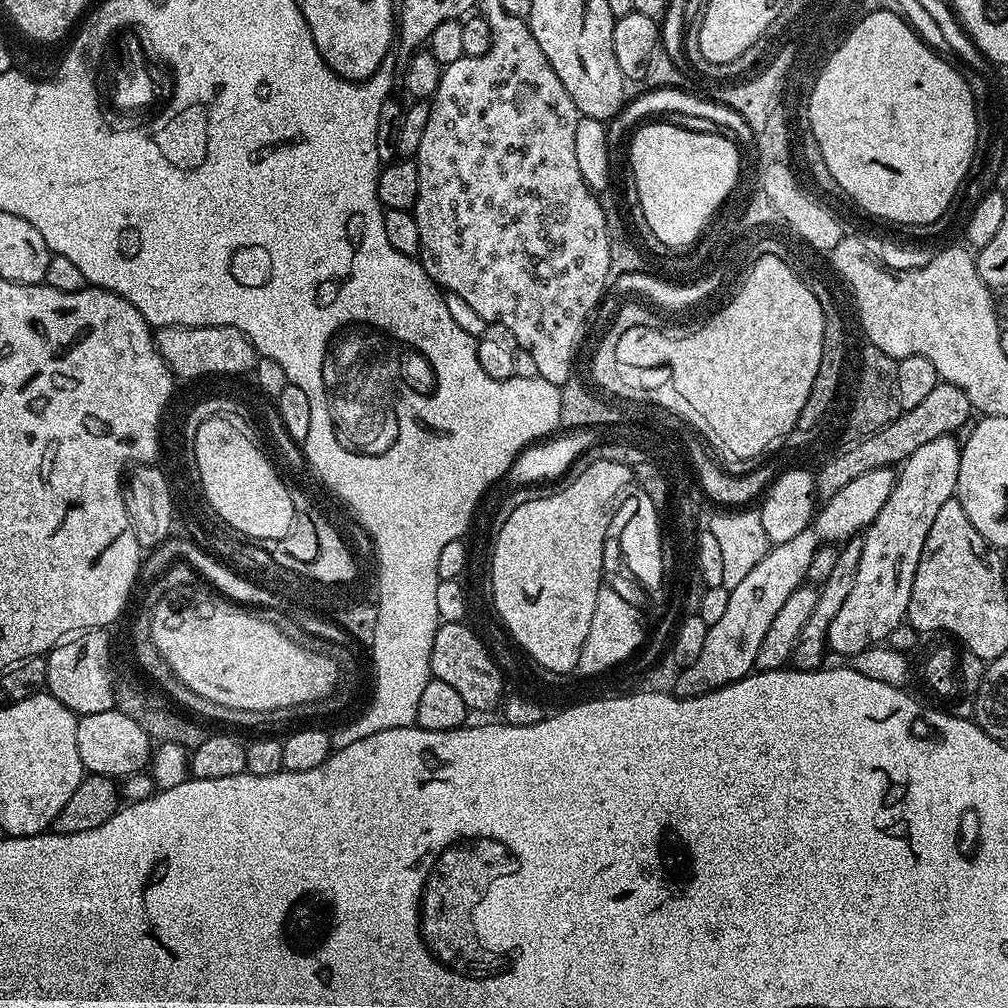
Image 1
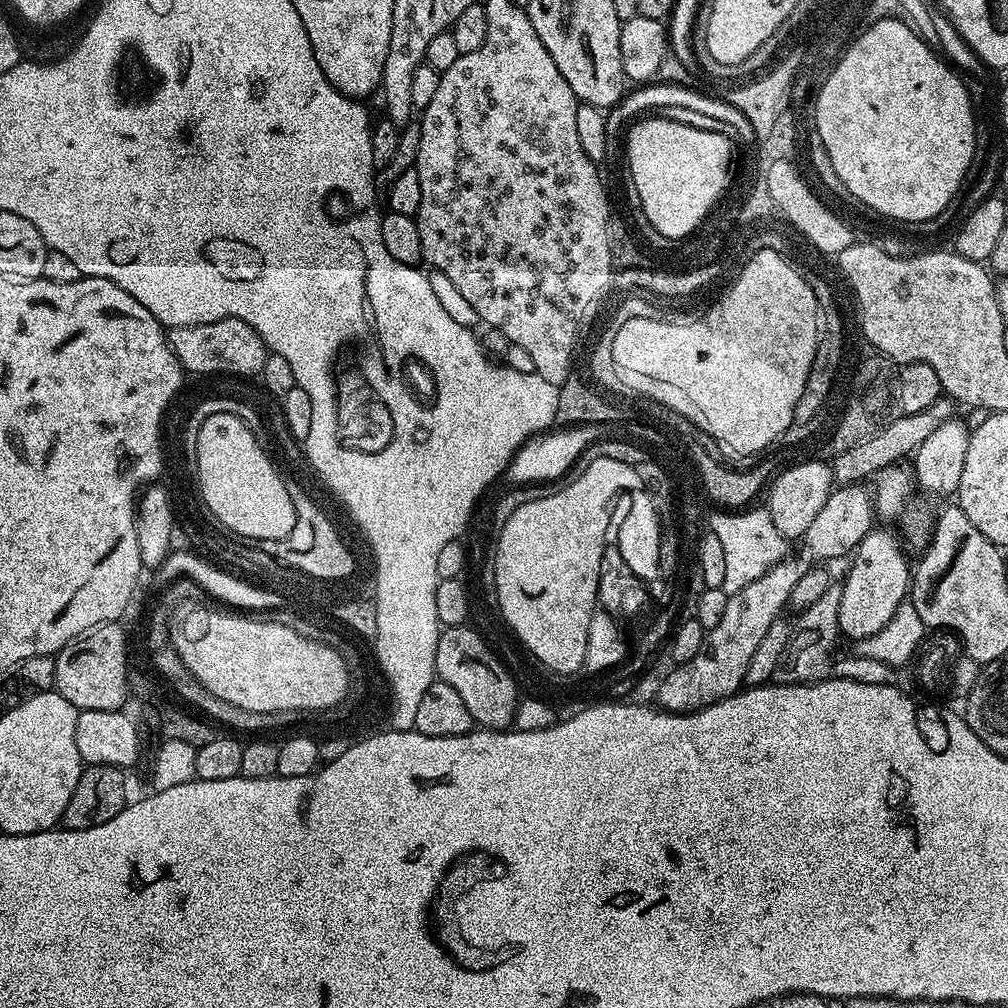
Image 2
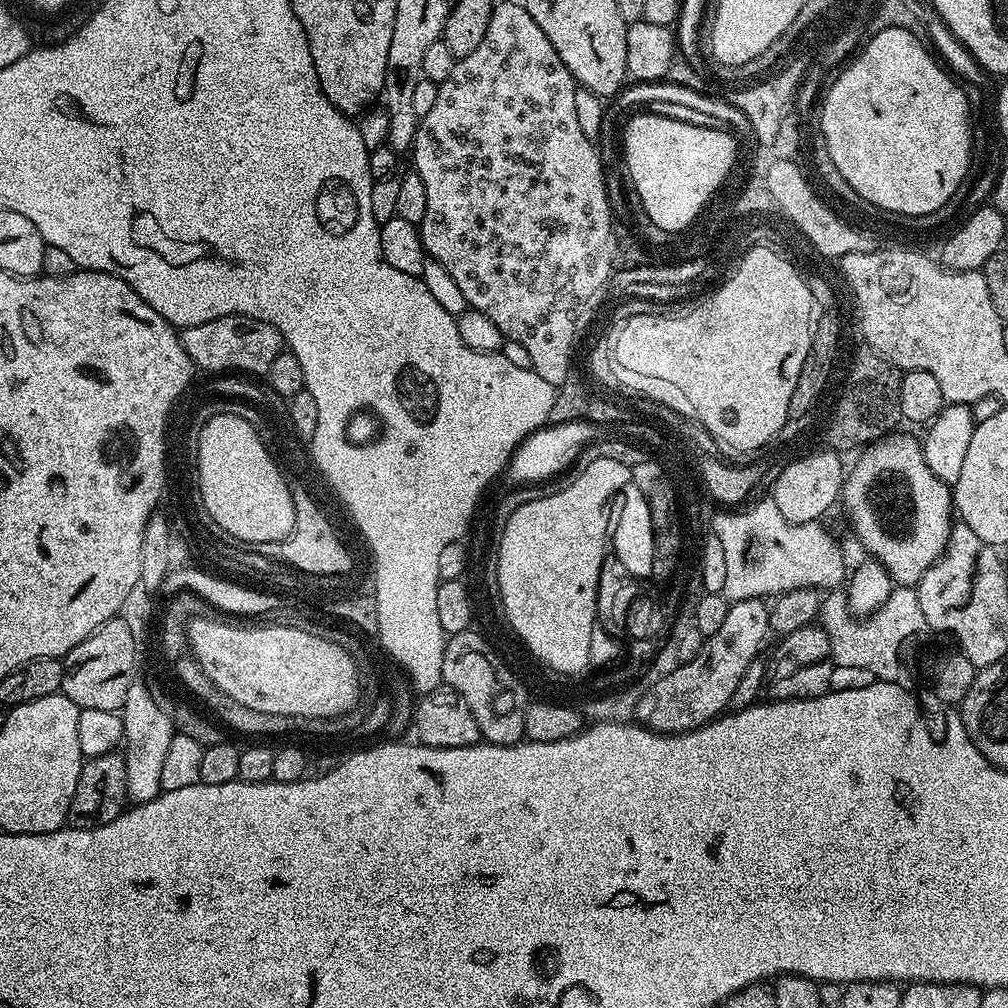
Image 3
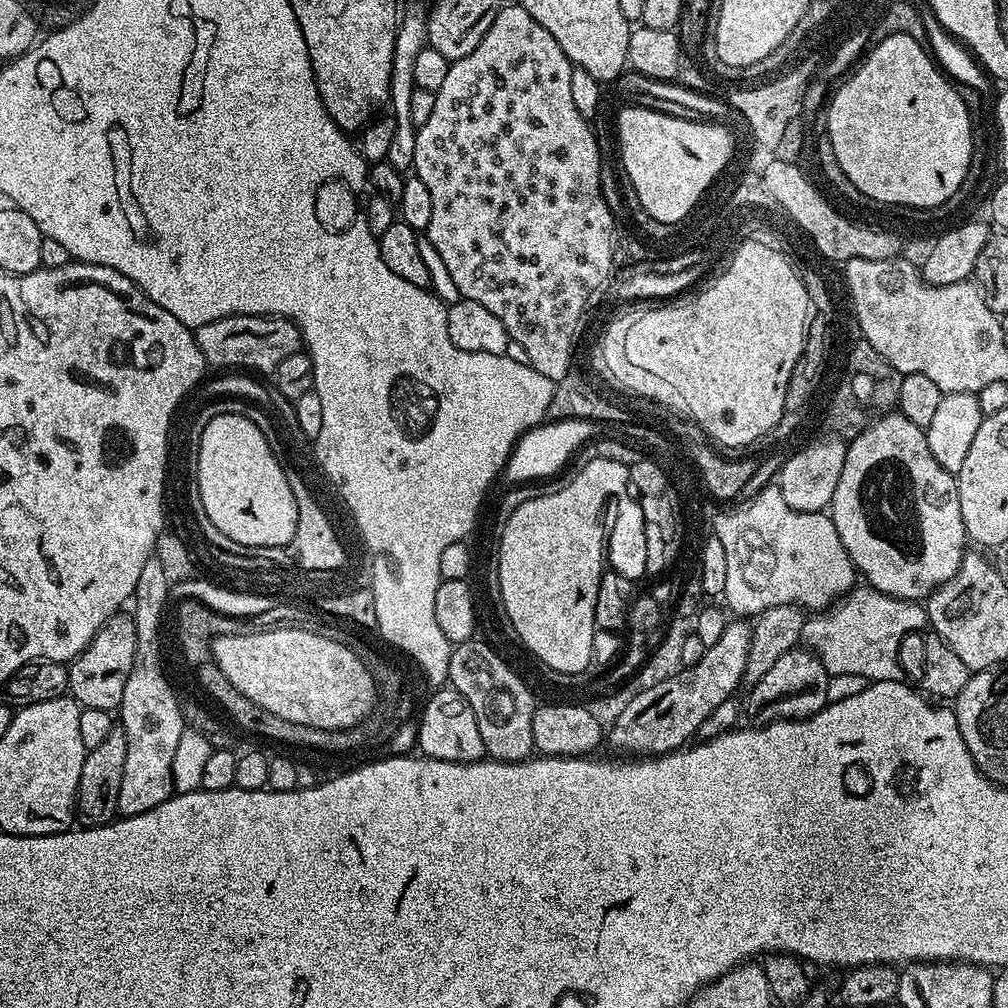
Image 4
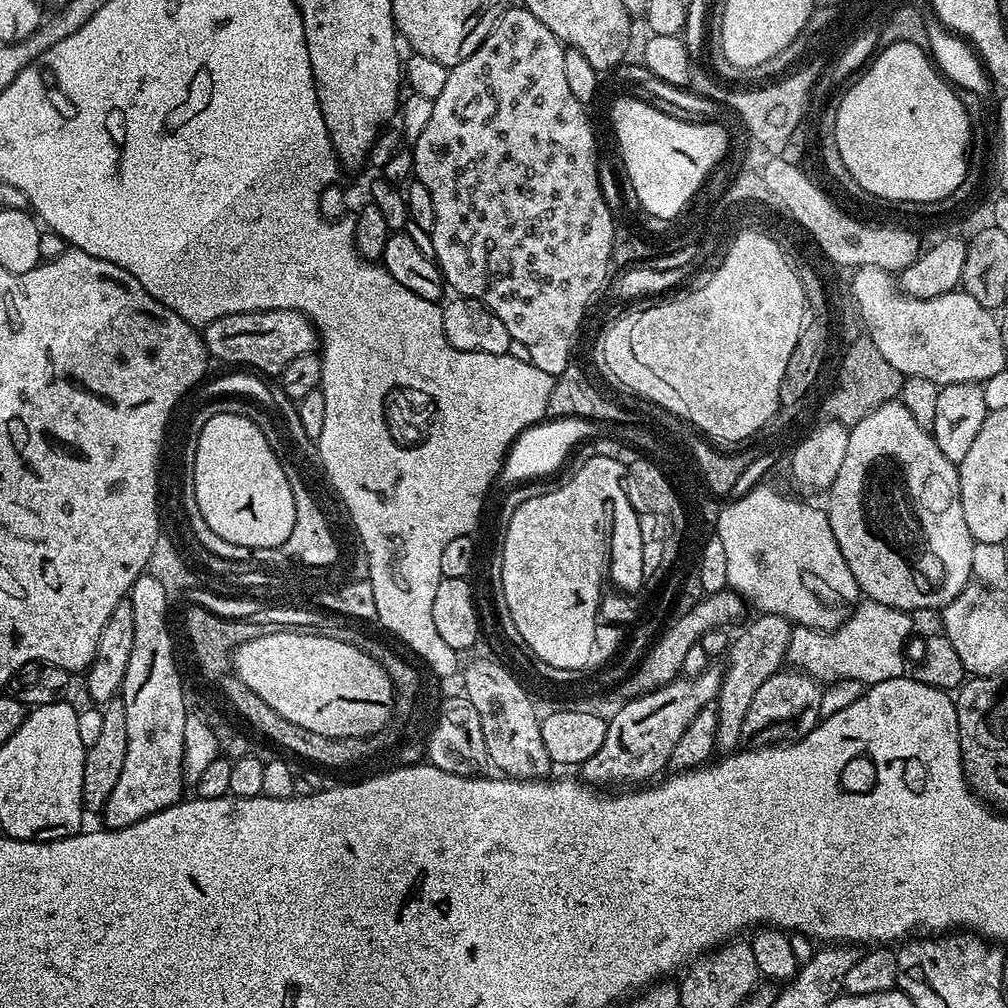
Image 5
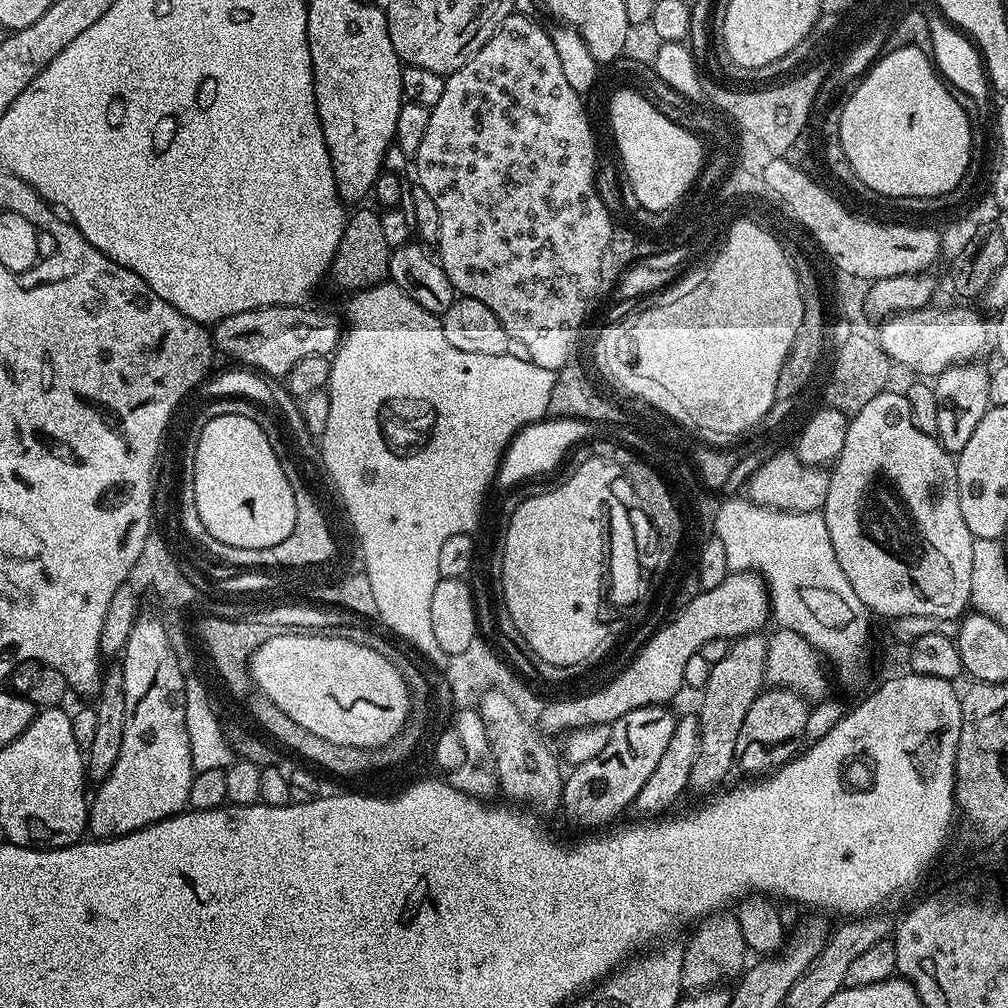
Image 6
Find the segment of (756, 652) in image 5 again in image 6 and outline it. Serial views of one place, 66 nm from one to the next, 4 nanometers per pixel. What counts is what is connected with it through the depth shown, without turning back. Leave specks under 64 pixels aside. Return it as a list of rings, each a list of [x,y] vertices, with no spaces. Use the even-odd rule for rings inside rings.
[[[760,632],[733,639],[726,658],[711,665],[709,680],[702,689],[700,700],[700,745],[694,758],[694,768],[688,779],[691,791],[715,793],[720,783],[732,772],[732,763],[738,760],[735,743],[741,733],[747,711],[762,693],[766,681],[766,660],[769,637]]]

